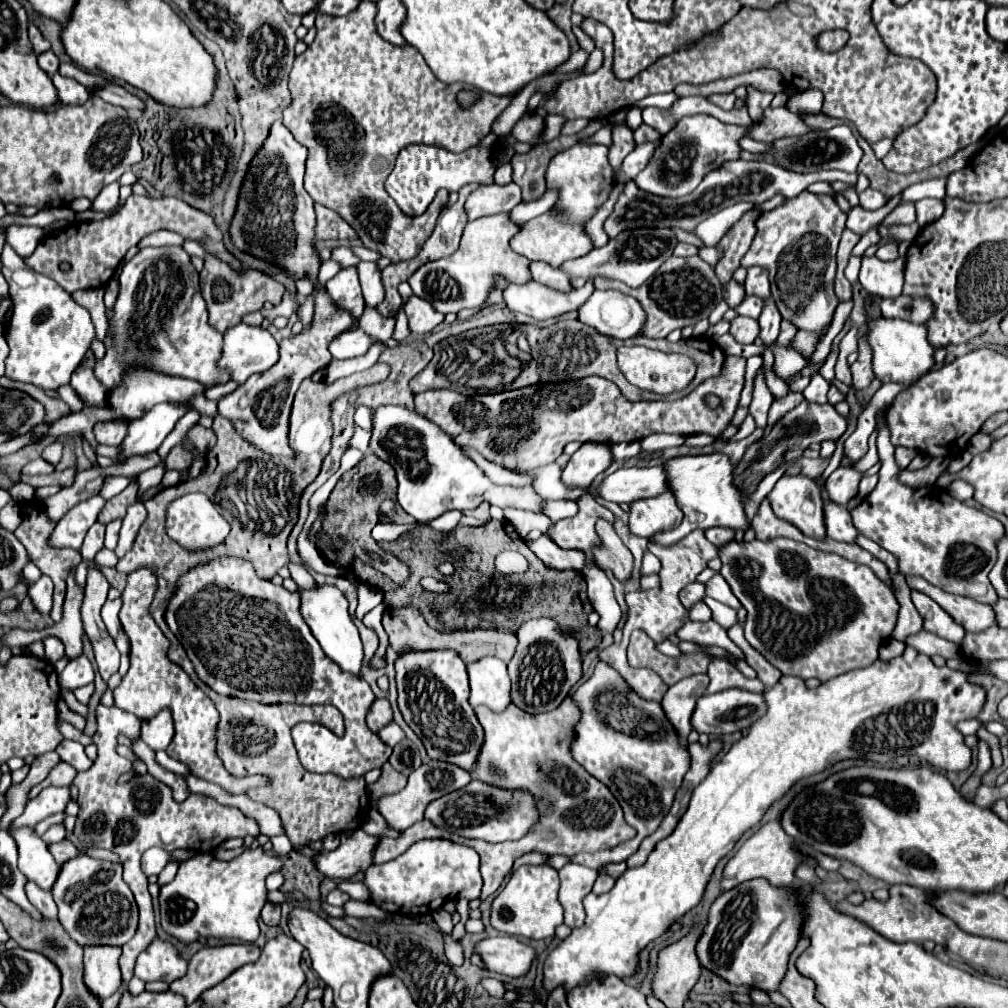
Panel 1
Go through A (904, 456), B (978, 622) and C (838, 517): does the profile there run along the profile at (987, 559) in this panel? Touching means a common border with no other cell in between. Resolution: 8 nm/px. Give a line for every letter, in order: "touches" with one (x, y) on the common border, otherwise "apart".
A: touches (895, 459)
B: touches (948, 591)
C: touches (852, 523)

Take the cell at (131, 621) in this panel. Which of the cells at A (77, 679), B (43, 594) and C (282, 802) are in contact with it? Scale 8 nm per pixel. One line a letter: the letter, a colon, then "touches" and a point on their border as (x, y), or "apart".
A: apart
B: apart
C: touches (216, 750)

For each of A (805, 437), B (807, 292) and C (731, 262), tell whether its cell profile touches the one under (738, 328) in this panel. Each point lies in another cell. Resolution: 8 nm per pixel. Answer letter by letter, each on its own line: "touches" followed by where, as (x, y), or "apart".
A: apart
B: apart
C: apart

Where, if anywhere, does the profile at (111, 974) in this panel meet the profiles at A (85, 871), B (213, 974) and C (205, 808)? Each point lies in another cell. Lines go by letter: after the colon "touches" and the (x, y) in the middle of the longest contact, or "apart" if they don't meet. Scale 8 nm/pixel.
A: touches (103, 945)
B: apart
C: touches (119, 963)

